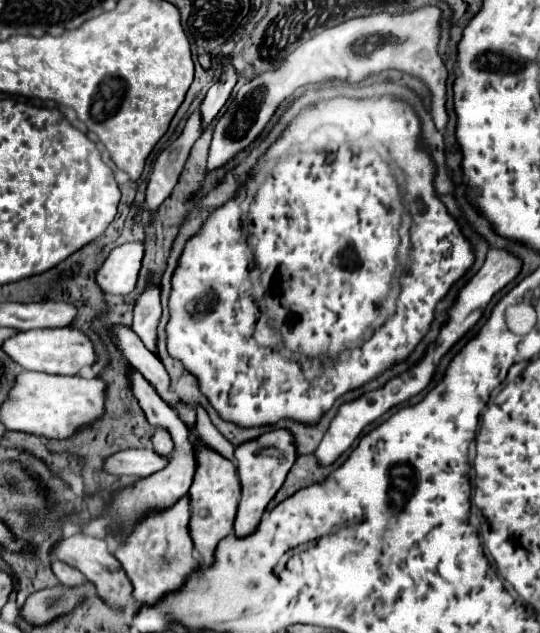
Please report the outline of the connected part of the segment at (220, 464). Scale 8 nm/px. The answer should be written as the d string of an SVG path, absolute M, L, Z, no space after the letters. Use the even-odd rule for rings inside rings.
M198 447L196 459L198 459L198 467L196 467L194 483L188 491L190 513L192 513L188 531L194 541L194 549L200 553L202 561L206 565L210 565L214 561L212 557L214 557L216 545L234 531L234 519L236 519L236 511L238 511L238 501L240 501L240 481L236 475L236 465L232 461L224 459L222 455L218 455L216 451Z

